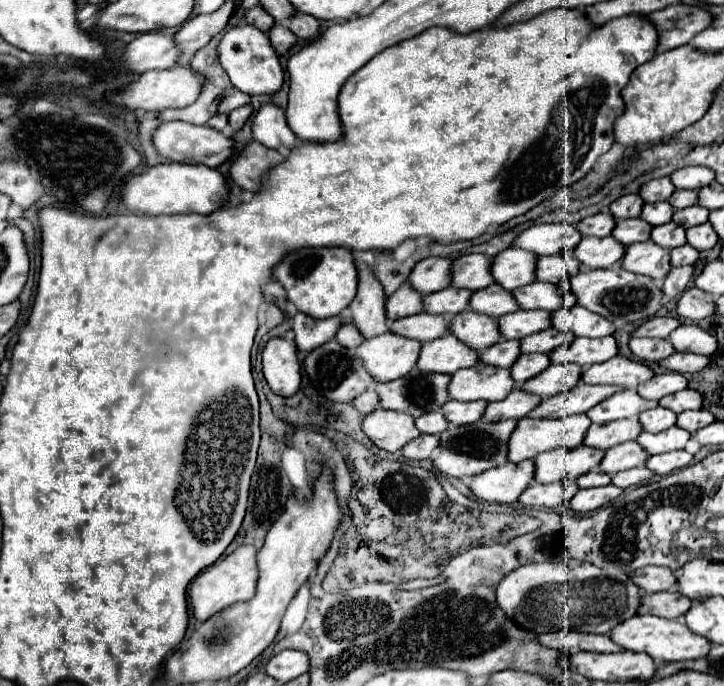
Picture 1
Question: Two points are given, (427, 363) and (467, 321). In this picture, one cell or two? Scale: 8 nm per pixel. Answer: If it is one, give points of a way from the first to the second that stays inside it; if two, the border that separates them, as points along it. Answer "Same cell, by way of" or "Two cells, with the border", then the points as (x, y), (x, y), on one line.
Two cells, with the border (448, 332), (455, 335), (455, 337), (457, 337), (459, 341), (462, 341), (465, 345), (468, 345), (472, 350), (478, 352)

